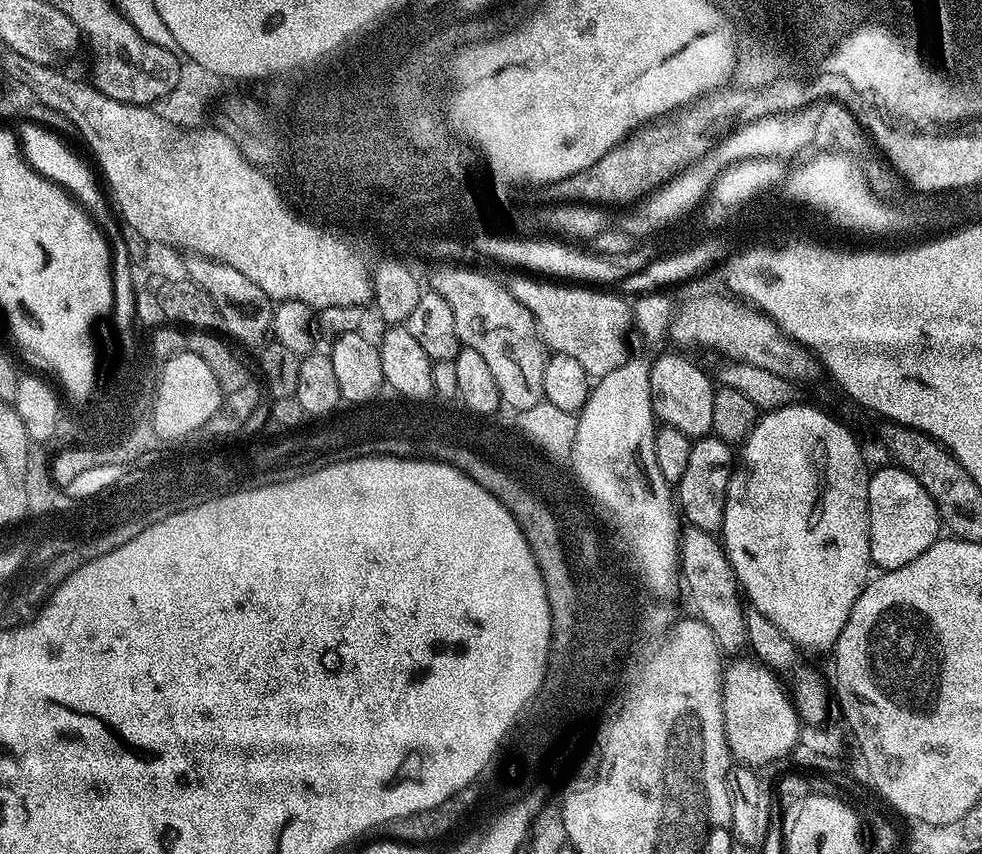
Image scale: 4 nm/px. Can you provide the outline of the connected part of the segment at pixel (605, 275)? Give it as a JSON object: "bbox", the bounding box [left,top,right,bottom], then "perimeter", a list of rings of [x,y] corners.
{"bbox":[480,238,652,286],"perimeter":[[[560,238],[555,244],[512,244],[512,240],[480,240],[480,252],[488,252],[488,262],[493,265],[513,264],[516,268],[529,268],[532,271],[529,273],[544,278],[555,278],[560,282],[581,282],[588,286],[619,285],[625,279],[639,275],[642,270],[644,272],[652,260],[652,256],[644,250],[592,254],[580,248],[583,247],[573,246]]]}

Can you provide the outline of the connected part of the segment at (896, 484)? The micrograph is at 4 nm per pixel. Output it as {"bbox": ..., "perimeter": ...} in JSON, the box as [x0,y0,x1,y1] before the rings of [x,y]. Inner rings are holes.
{"bbox":[868,466,942,572],"perimeter":[[[899,466],[892,468],[880,468],[871,473],[868,478],[868,533],[870,534],[870,554],[872,564],[877,569],[889,572],[898,566],[906,566],[922,550],[926,550],[942,536],[942,525],[940,523],[940,511],[934,506],[934,498],[926,494],[922,482],[914,478],[911,472]]]}

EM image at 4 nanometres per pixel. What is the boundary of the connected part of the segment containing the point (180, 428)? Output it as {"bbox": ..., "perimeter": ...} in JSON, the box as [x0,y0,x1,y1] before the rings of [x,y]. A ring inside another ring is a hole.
{"bbox":[156,352,222,436],"perimeter":[[[180,352],[163,361],[159,371],[163,375],[160,404],[156,404],[156,428],[160,428],[160,436],[180,436],[188,428],[197,428],[200,420],[206,423],[220,408],[222,393],[218,378],[214,378],[214,370],[198,354]]]}

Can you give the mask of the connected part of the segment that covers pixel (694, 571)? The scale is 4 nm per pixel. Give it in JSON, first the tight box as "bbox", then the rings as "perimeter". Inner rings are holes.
{"bbox":[680,527,748,654],"perimeter":[[[685,527],[680,541],[681,575],[686,578],[687,591],[699,606],[700,616],[710,626],[723,653],[738,654],[748,645],[747,611],[744,596],[723,543],[710,532]]]}

